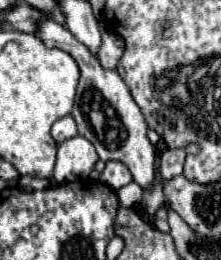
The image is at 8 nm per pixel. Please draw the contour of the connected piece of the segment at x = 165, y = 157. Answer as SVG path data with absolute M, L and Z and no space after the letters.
M166 149L160 155L160 175L162 175L162 179L178 177L184 169L184 157L186 157L184 149Z

